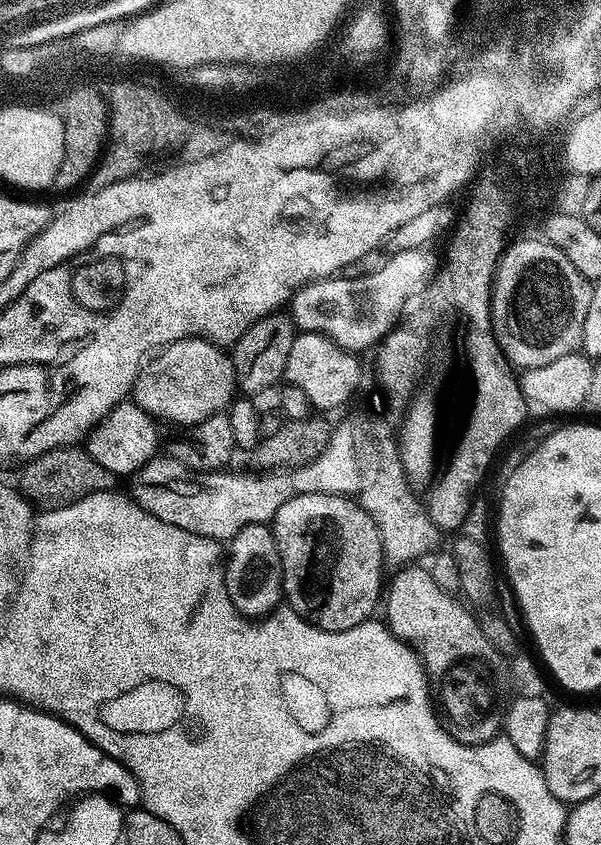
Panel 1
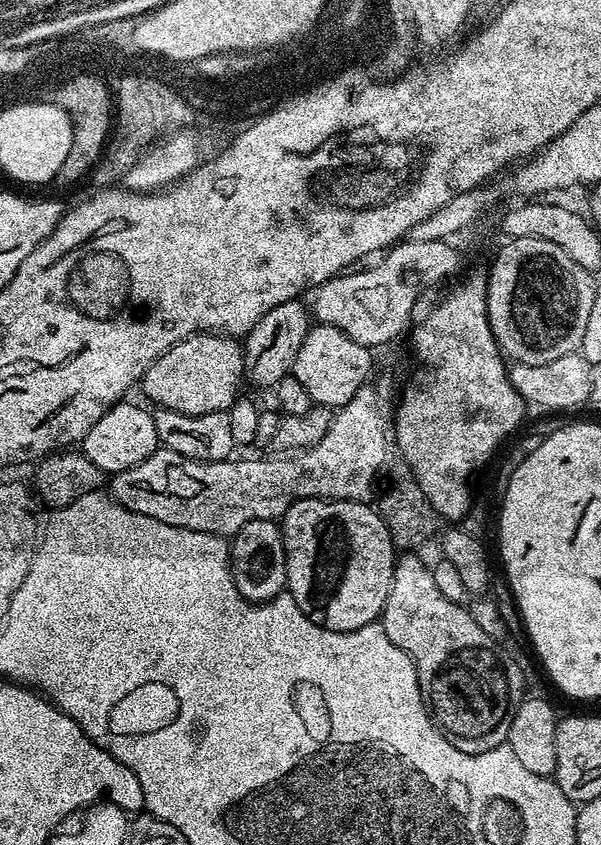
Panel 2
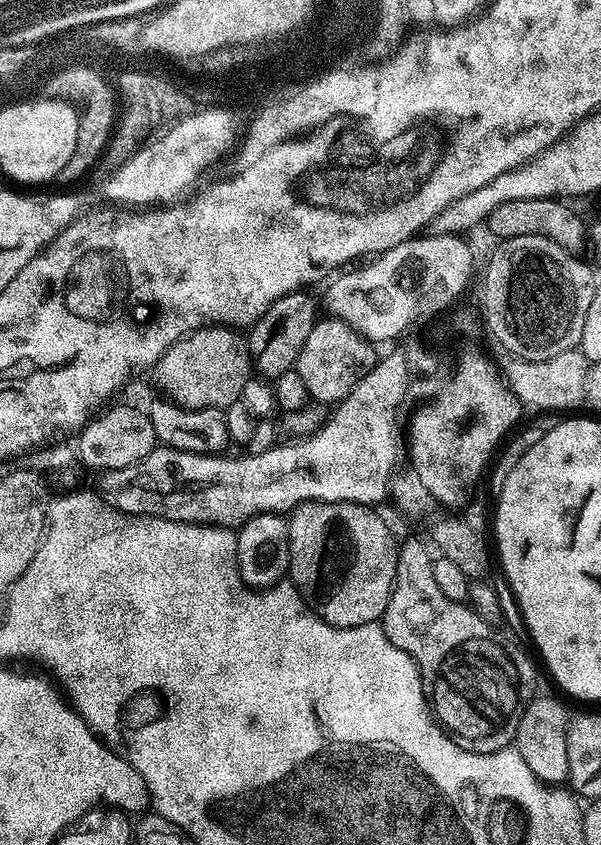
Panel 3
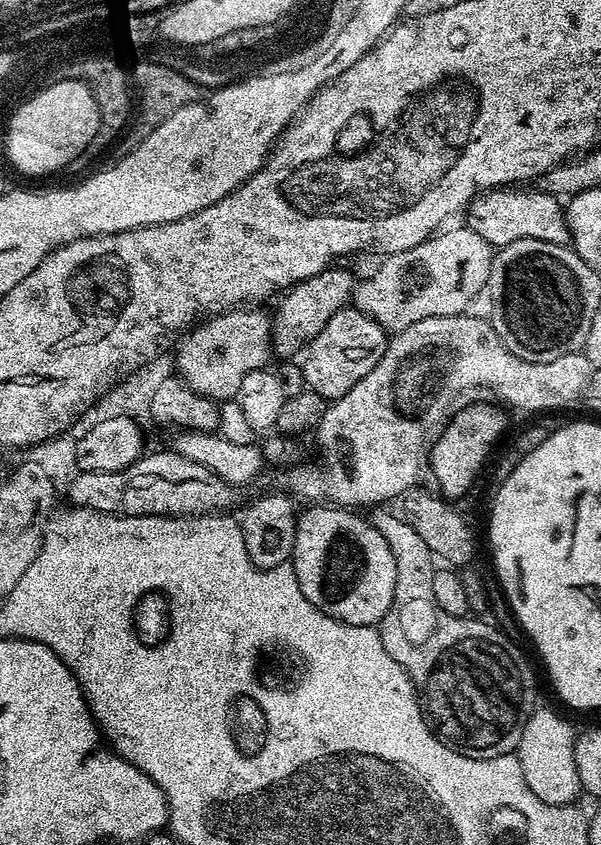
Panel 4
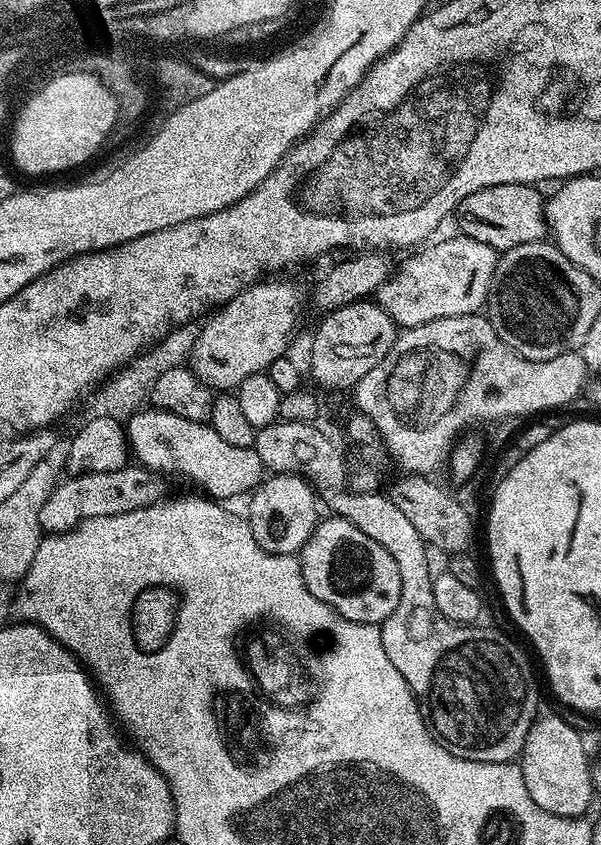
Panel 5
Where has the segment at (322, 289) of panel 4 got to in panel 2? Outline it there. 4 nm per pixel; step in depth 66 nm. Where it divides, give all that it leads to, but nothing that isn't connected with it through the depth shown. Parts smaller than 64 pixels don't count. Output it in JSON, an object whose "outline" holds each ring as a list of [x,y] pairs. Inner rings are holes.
{"outline":[[[299,299],[290,302],[282,302],[282,306],[274,306],[266,313],[259,322],[243,337],[242,347],[244,350],[244,374],[247,383],[257,384],[260,388],[275,389],[276,384],[283,376],[289,375],[292,363],[298,352],[298,346],[302,344],[302,338],[306,338],[310,327],[310,316],[305,305]]]}

